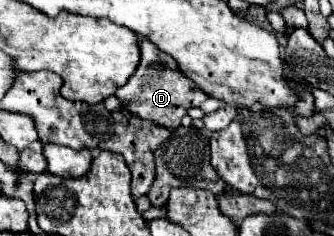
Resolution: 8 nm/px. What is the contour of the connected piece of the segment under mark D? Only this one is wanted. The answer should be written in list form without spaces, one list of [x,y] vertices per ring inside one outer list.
[[[141,37],[139,49],[141,49],[141,61],[135,73],[129,77],[129,81],[123,87],[117,89],[115,95],[125,111],[145,121],[153,121],[155,125],[165,127],[169,131],[177,129],[181,125],[181,119],[187,115],[187,111],[191,107],[199,107],[209,95],[203,89],[199,89],[199,85],[193,85],[193,81],[189,81],[189,77],[185,77],[185,73],[177,69],[177,61],[173,61],[173,57],[157,49],[149,41],[149,37]]]

